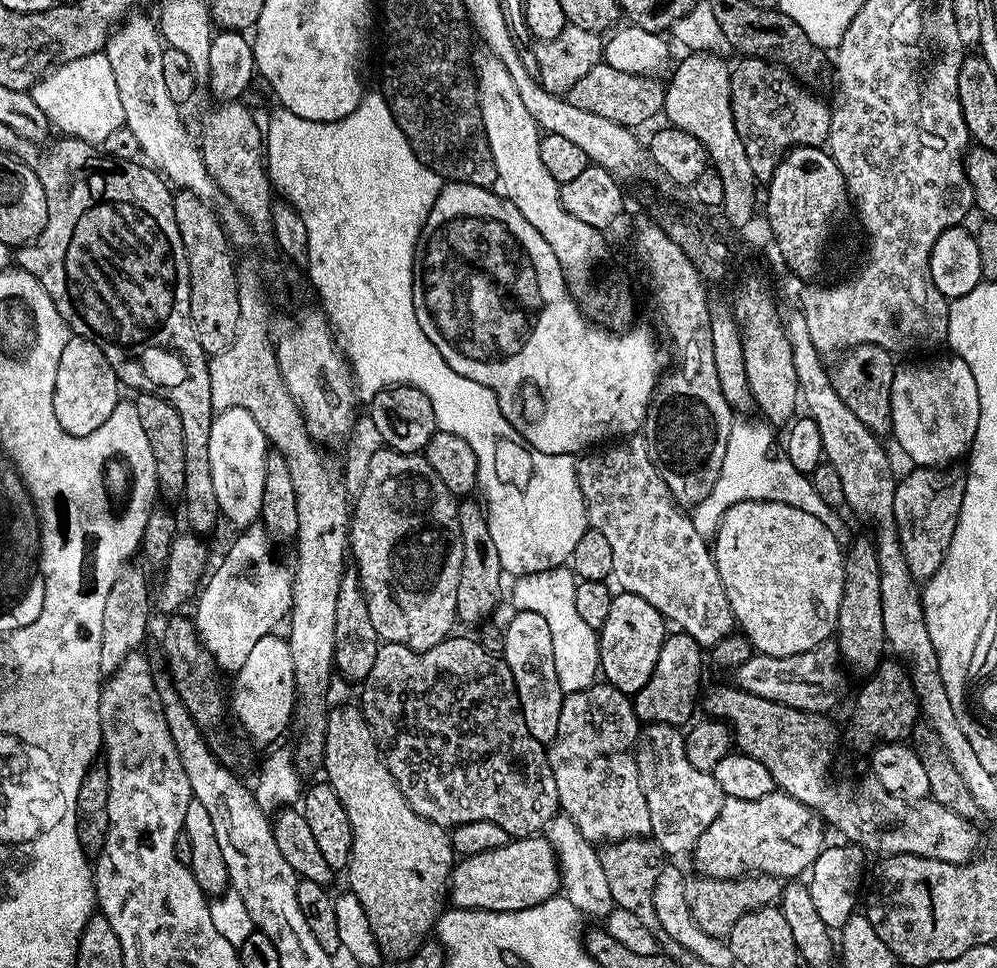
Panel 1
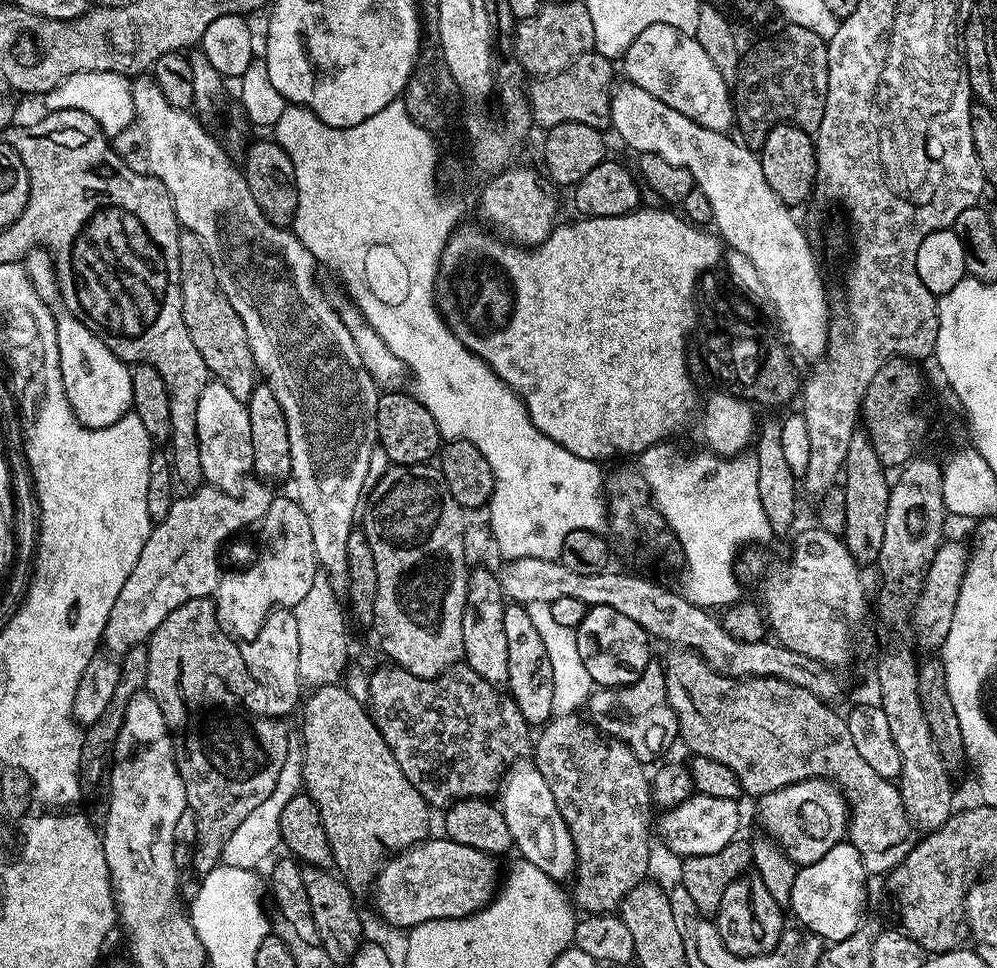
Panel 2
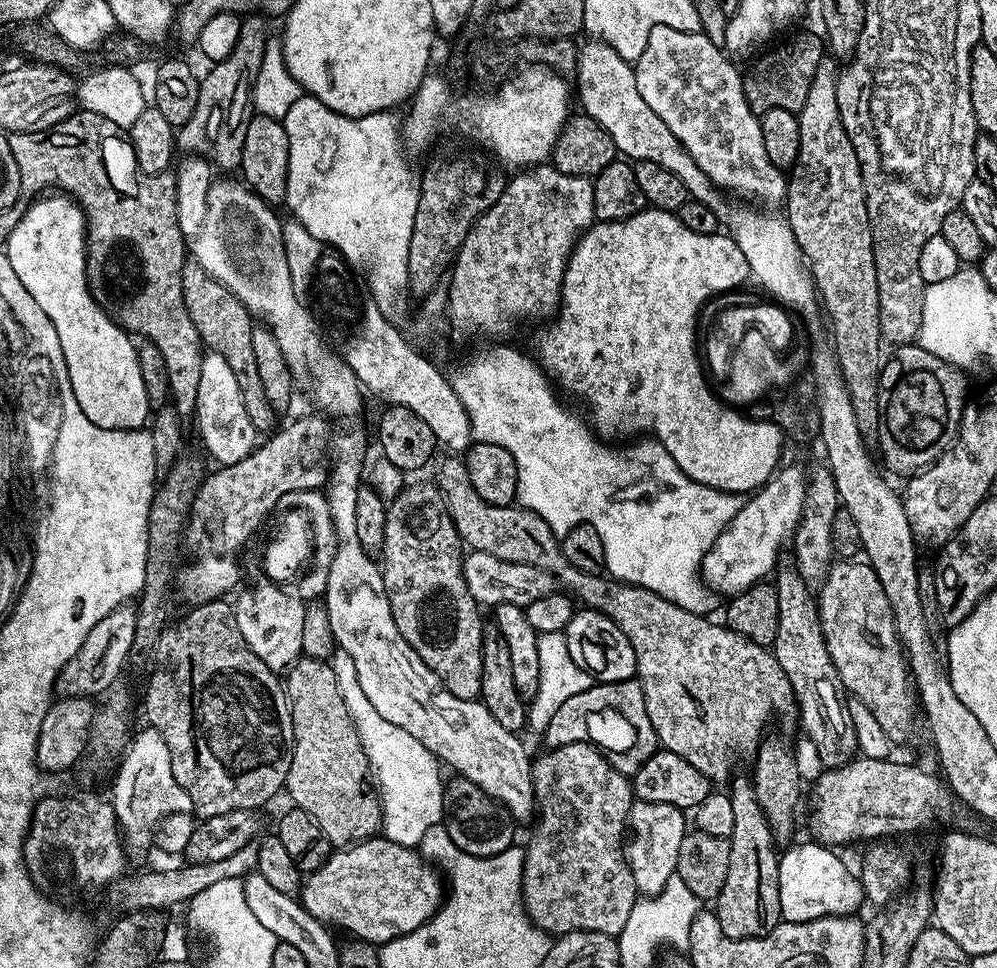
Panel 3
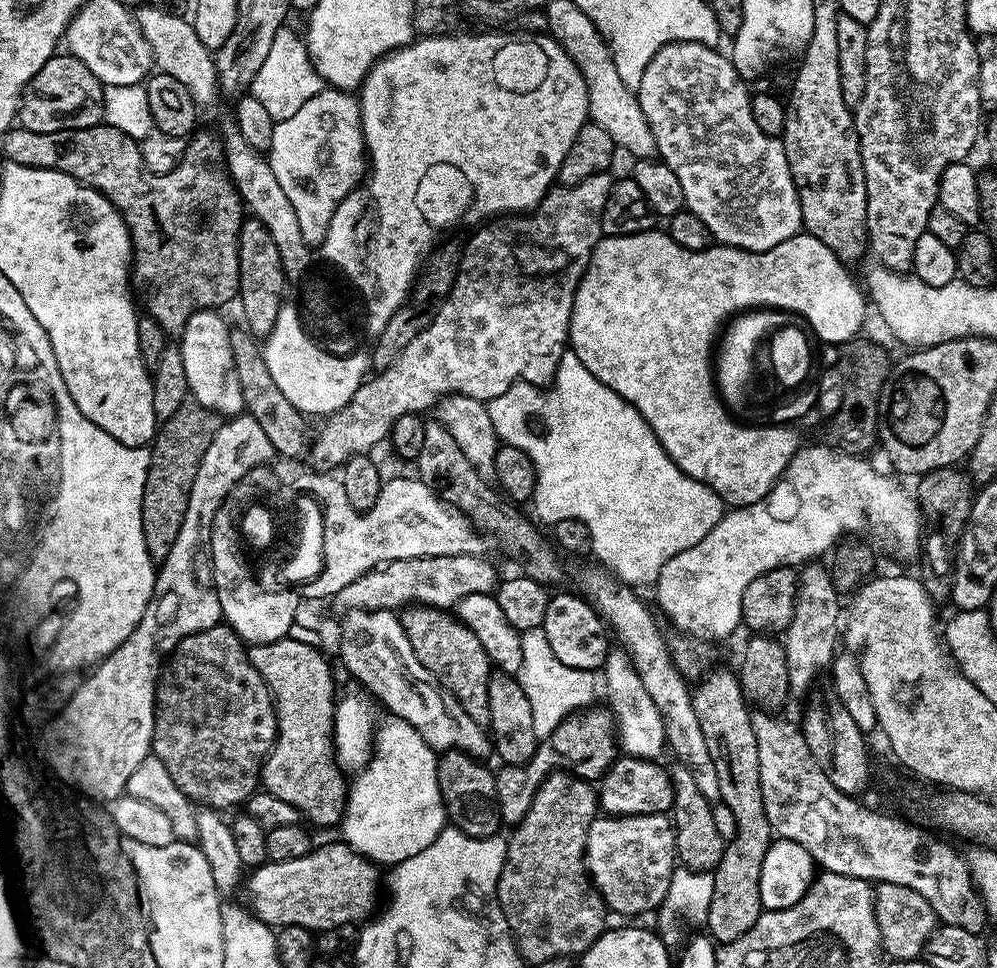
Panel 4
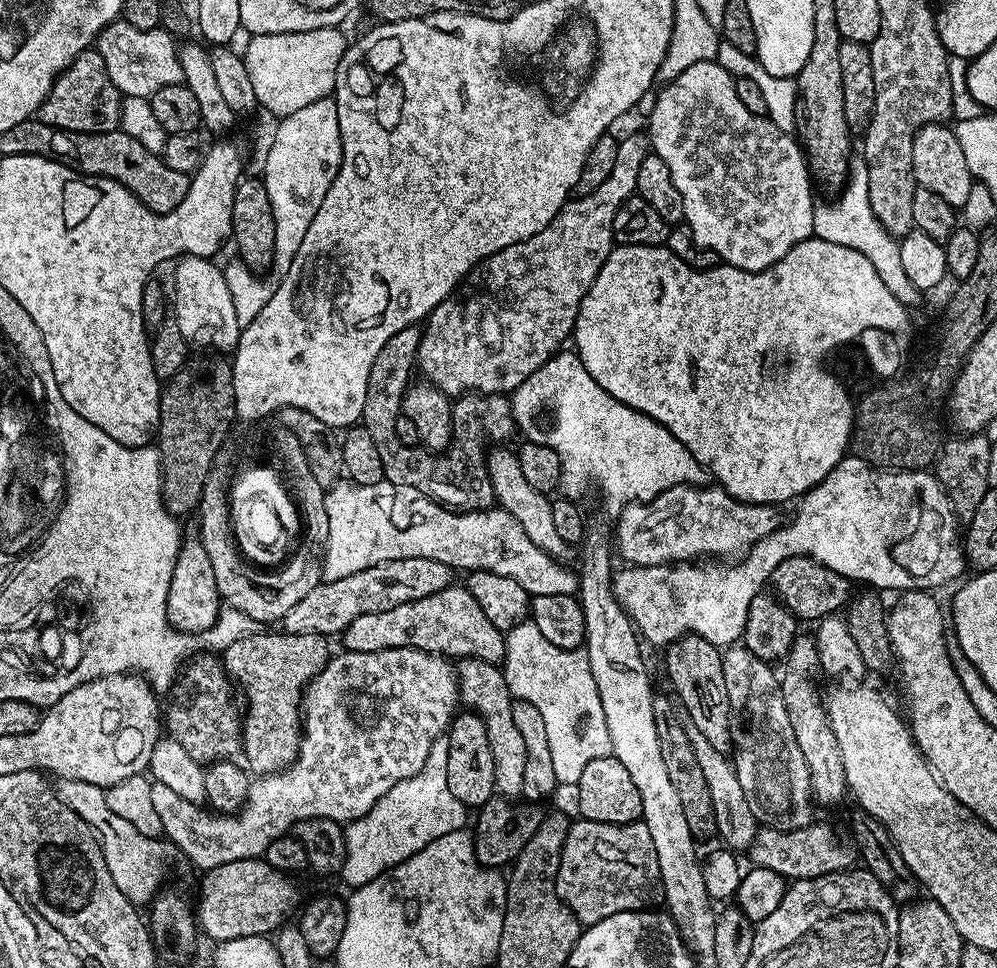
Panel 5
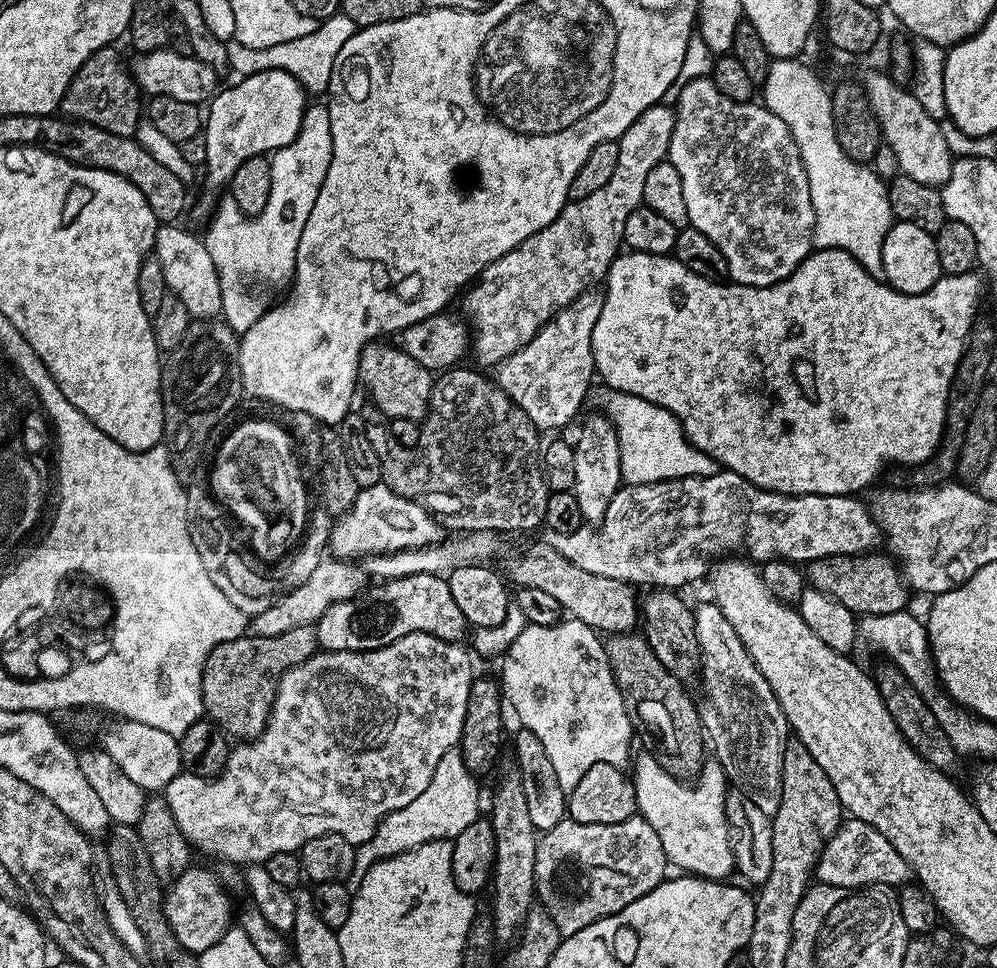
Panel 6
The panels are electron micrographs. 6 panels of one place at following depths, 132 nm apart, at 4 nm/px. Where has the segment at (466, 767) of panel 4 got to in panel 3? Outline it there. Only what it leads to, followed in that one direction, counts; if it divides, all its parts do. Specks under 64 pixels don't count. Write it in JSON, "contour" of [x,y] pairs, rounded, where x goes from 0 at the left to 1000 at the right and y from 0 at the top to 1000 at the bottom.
{"contour":[[[465,802],[450,805],[445,812],[445,856],[451,862],[455,874],[472,884],[498,884],[515,875],[514,840],[506,836],[487,816],[475,812]]]}

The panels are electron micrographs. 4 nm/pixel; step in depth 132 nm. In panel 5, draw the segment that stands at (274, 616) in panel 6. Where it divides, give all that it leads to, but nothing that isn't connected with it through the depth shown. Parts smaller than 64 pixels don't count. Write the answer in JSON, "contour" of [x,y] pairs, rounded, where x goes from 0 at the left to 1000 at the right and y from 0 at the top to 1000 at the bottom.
{"contour":[[[403,576],[359,589],[359,593],[347,593],[347,597],[325,599],[307,618],[302,618],[283,642],[284,652],[291,655],[319,655],[336,658],[344,655],[347,647],[363,634],[379,634],[383,630],[395,630],[403,622],[415,622],[439,610],[447,610],[455,601],[455,589],[435,576]]]}

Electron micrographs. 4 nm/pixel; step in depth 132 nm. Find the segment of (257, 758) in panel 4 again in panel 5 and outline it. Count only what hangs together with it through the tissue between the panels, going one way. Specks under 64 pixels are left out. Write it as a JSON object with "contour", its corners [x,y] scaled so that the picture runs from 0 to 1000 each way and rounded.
{"contour":[[[209,674],[202,676],[192,679],[186,685],[174,707],[171,715],[173,727],[170,731],[168,728],[164,750],[170,761],[179,765],[191,783],[195,783],[202,791],[208,791],[229,787],[242,780],[244,743],[240,729],[238,731],[235,725],[235,711],[222,681]]]}

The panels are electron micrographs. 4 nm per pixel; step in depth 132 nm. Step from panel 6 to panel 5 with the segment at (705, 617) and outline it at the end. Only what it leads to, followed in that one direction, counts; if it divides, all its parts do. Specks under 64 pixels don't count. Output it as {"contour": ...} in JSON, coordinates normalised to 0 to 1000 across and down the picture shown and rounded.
{"contour":[[[734,667],[726,674],[726,699],[728,700],[728,717],[732,725],[734,735],[734,768],[736,770],[736,788],[740,808],[744,808],[744,817],[748,820],[748,829],[752,829],[752,841],[756,841],[759,852],[767,855],[779,855],[783,862],[794,860],[798,855],[809,855],[815,850],[814,835],[816,827],[814,825],[814,809],[812,808],[812,795],[808,795],[808,783],[804,783],[804,775],[800,775],[800,767],[796,767],[796,753],[792,751],[792,738],[788,738],[788,725],[784,721],[782,712],[783,699],[774,695],[775,687],[769,682],[758,679],[748,668]]]}

